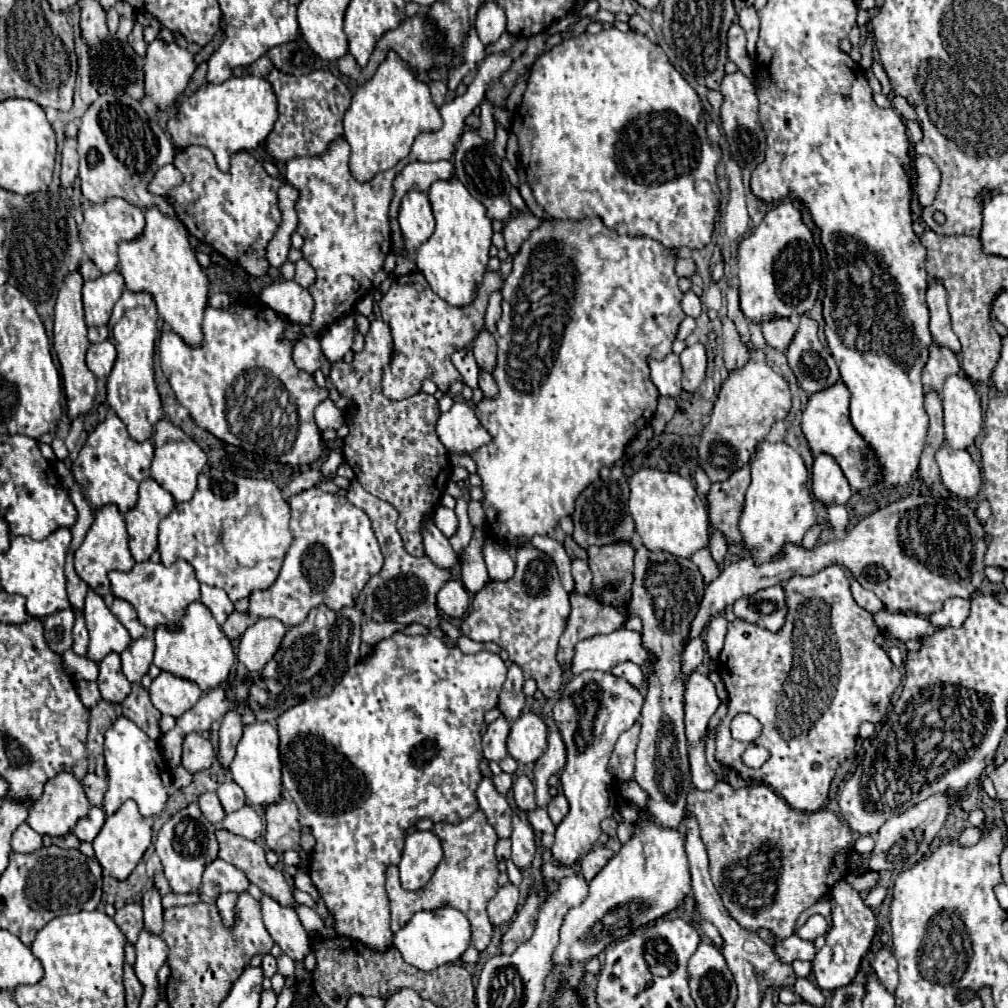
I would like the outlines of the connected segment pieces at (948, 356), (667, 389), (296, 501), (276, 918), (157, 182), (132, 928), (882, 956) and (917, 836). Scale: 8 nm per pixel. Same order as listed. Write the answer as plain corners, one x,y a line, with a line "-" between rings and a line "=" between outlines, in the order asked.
930,346
930,358
928,358
928,364
924,366
924,372
922,372
924,392
936,390
940,394
944,380
952,374
960,374
960,364
958,364
956,354
950,352
948,348
=
668,354
662,360
654,360
648,358
648,368
650,368
650,378
654,382
654,386
658,388
658,392
662,396
672,396
678,398
682,392
682,366
676,354
=
308,488
290,496
288,504
294,542
276,582
266,590
250,594
248,612
254,618
278,618
284,626
298,626
306,620
308,612
320,604
326,604
336,612
344,606
354,606
354,600
366,582
380,572
382,552
366,512
352,506
346,496
=
264,894
260,898
260,910
268,934
282,948
282,952
292,960
302,960
308,954
310,946
308,934
304,932
294,908
280,906
276,900
=
166,164
164,168
160,168
156,172
156,176
152,178
152,182
148,184
148,192
152,194
168,194
172,186
178,186
182,182
182,174
176,170
174,164
=
134,902
122,906
120,910
116,910
114,922
126,934
128,944
136,944
138,934
144,928
144,922
142,922
142,906
140,904
134,904
=
882,948
878,952
878,956
874,958
872,964
874,976
884,984
884,988
888,988
888,992
896,990
898,984
898,972
896,972
896,958
888,948
=
936,794
936,796
930,796
928,800
916,804
908,812
904,812
896,818
890,818
876,834
876,846
870,854
850,852
850,868
852,868
852,862
860,872
876,870
876,872
896,872
898,874
898,872
912,868
928,852
932,840
944,826
948,810
950,810
950,798
944,794

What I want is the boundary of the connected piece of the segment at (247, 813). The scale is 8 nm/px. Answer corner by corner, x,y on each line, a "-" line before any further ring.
242,806
240,810
228,814
222,824
220,824
224,830
232,832
232,834
238,834
238,836
244,836
248,840
258,840
264,832
264,822
260,818
260,814
252,808
252,806

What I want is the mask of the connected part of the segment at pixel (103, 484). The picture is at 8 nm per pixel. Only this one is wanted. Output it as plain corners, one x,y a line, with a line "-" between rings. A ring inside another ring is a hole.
108,414
104,422
96,426
96,430
88,436
84,448
74,460
72,474
76,484
82,488
86,500
100,508
104,504
118,504
122,512
128,512
138,500
138,486
142,480
150,476
150,462
154,456
152,440
136,442
130,438
126,424
116,416

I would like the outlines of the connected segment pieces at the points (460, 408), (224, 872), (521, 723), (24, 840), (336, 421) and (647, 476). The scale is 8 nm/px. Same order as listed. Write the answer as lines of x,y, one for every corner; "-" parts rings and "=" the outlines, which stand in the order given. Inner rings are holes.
454,402
448,412
440,414
436,434
448,452
472,454
490,442
486,428
480,424
468,402
=
220,858
212,860
212,864
208,864
208,868
204,870
202,876
202,884
198,888
196,894
190,896
174,896
174,894
166,894
162,896
162,906
164,909
180,904
192,904
192,902
214,902
218,898
218,890
220,892
246,892
248,890
248,878
244,876
244,872
240,872
234,864
228,864
=
524,712
514,720
514,724
510,724
506,740
508,754
524,764
536,762
546,750
546,736
548,730
542,718
532,712
=
20,824
20,828
16,828
16,832
12,834
12,850
14,852
36,852
42,848
42,836
38,832
32,832
32,828
28,828
28,824
=
324,400
318,408
316,408
316,424
318,428
324,432
328,428
338,430
342,424
346,422
344,418
344,410
336,408
336,404
332,400
=
640,468
630,476
628,508
636,524
642,544
650,552
670,552
680,558
690,558
696,550
708,546
708,514
690,480
680,474

